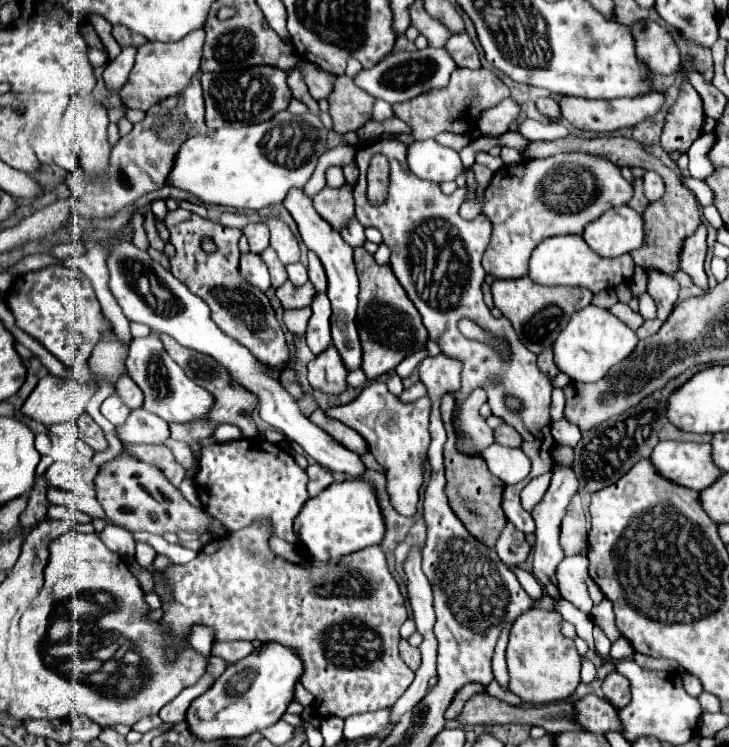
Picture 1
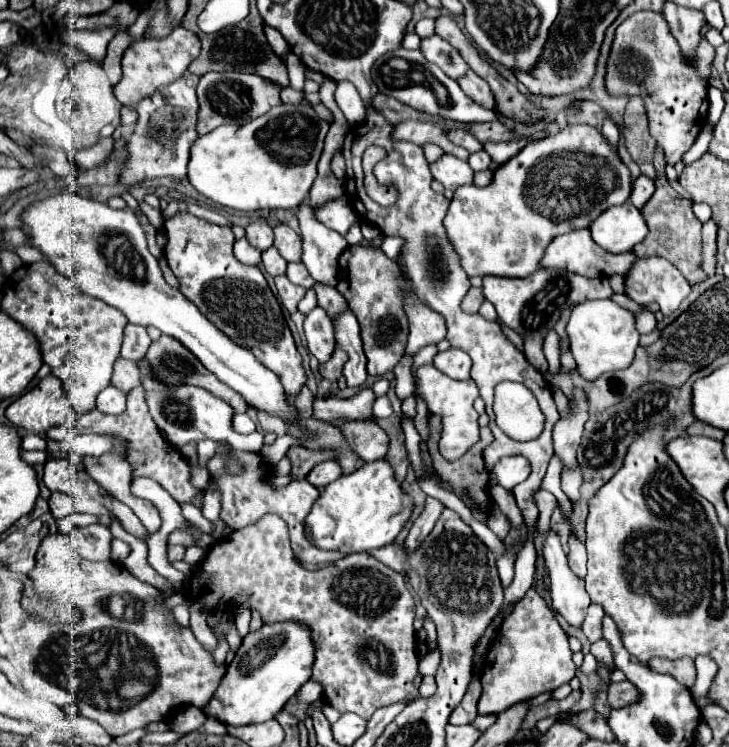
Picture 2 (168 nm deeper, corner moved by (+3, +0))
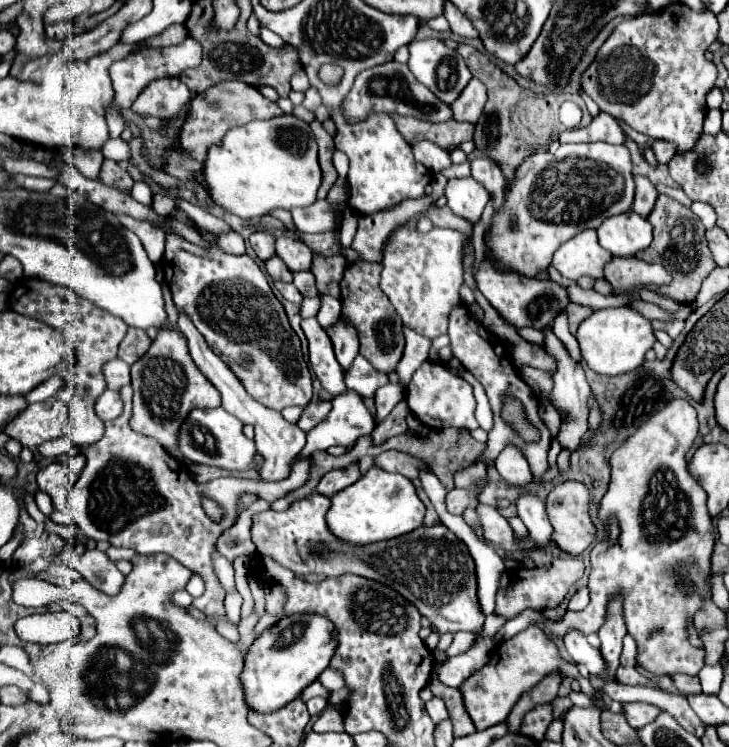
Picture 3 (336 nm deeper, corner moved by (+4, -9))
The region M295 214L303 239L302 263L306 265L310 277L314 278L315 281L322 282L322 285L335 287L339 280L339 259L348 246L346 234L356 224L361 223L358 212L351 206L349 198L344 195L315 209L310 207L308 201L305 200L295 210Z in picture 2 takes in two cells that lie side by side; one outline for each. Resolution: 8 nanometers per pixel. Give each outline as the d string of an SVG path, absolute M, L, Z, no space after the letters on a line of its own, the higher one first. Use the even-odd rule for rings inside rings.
M345 195L327 202L322 207L315 208L314 212L315 218L318 218L323 227L339 232L344 237L356 224L361 223L358 212L354 210L349 202L349 198Z
M307 200L295 210L295 214L303 239L302 263L315 281L335 287L339 280L339 259L348 246L346 237L323 227Z

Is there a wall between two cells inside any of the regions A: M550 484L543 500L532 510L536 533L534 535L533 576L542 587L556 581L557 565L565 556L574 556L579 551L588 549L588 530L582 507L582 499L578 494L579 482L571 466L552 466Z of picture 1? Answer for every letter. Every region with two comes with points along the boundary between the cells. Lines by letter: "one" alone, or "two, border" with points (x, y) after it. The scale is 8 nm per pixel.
A: two, border (577, 493), (568, 501), (561, 520), (559, 542), (566, 555)

